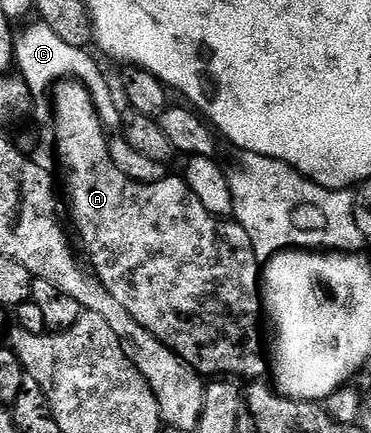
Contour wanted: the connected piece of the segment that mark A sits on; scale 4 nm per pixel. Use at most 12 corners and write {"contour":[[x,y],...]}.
{"contour":[[55,85],[71,220],[105,290],[200,377],[266,372],[261,261],[178,175],[113,164]]}

